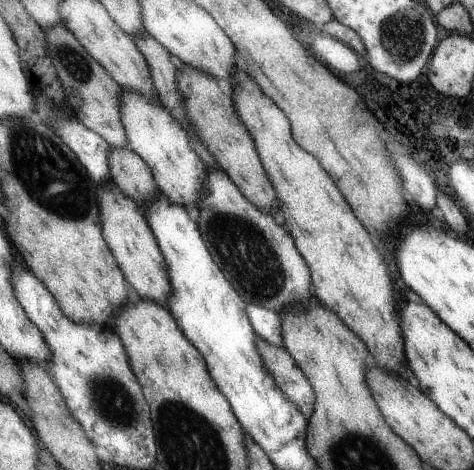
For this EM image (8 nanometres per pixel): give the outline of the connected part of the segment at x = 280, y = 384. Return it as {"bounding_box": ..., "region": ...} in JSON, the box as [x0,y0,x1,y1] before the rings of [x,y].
{"bounding_box":[255,334,315,418],"region":[[[258,334],[255,335],[255,344],[276,387],[309,418],[315,408],[315,390],[295,358],[286,348],[272,345]]]}

